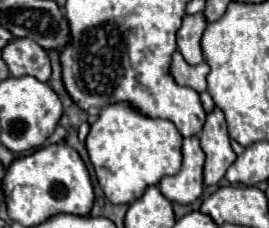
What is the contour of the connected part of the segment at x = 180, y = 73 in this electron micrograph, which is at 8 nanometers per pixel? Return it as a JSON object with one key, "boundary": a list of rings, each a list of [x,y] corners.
{"boundary":[[[176,52],[174,60],[172,60],[170,72],[172,72],[172,78],[176,80],[176,84],[188,86],[188,88],[192,88],[196,92],[204,92],[206,90],[206,76],[210,72],[210,68],[208,68],[206,62],[198,64],[198,66],[188,66],[184,62],[182,54]]]}

